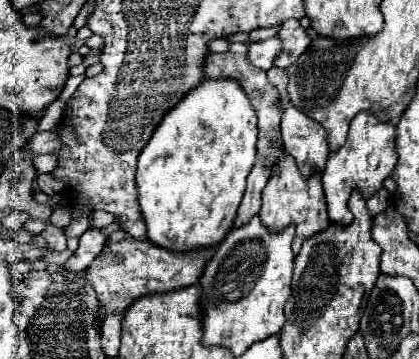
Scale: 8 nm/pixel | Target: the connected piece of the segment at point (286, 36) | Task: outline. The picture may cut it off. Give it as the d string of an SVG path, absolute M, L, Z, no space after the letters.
M289 18L281 24L281 30L279 30L279 38L283 42L283 52L281 56L277 58L275 66L281 66L281 68L287 68L291 66L293 62L297 62L297 58L309 48L311 44L311 38L307 36L305 28L299 24L297 18Z

